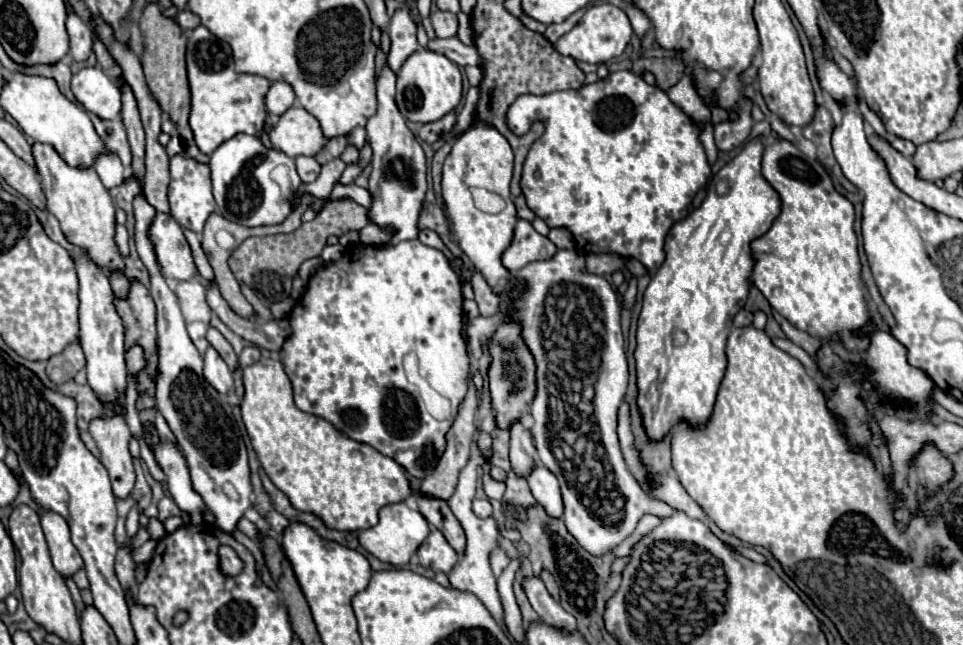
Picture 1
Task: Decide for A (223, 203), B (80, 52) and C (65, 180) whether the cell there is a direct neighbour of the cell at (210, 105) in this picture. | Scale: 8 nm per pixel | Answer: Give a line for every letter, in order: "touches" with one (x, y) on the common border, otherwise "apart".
A: touches (232, 137)
B: apart
C: apart

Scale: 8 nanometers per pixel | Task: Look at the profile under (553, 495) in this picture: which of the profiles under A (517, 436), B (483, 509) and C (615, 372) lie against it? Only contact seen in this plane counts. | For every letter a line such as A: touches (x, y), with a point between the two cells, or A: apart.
A: touches (532, 471)
B: apart
C: touches (559, 486)

